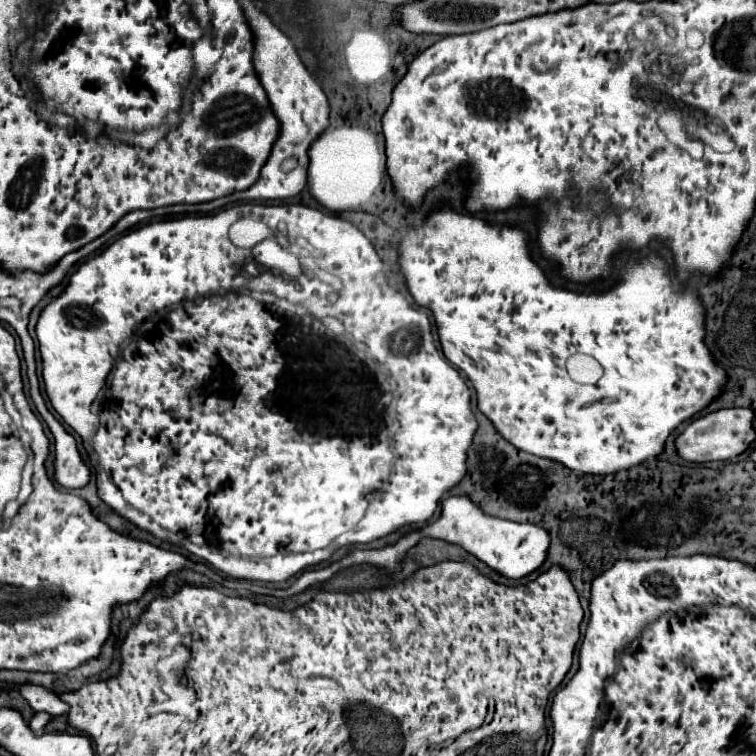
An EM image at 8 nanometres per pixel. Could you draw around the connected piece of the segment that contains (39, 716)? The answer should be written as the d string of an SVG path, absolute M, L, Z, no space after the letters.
M35 713L35 715L31 717L31 721L29 721L29 727L35 729L35 733L43 733L45 725L47 725L51 719L53 719L53 717L51 717L49 713Z

